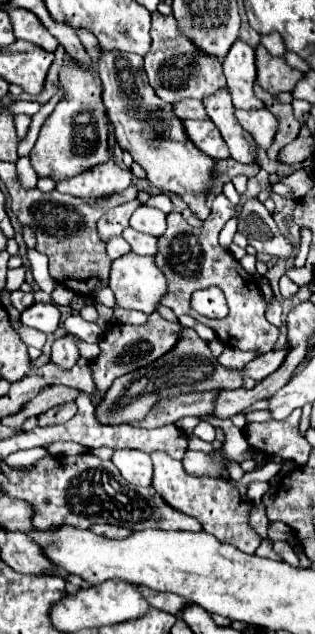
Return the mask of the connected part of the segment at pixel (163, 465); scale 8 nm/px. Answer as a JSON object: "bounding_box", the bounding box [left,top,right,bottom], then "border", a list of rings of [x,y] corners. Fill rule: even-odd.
{"bounding_box":[152,454,282,554],"border":[[[152,454],[152,462],[154,462],[152,486],[168,502],[168,506],[172,506],[174,510],[178,510],[182,514],[188,514],[188,516],[196,518],[202,524],[202,530],[216,536],[220,542],[232,544],[234,548],[238,548],[246,554],[256,552],[256,548],[260,546],[260,536],[254,532],[254,528],[248,522],[252,502],[248,502],[246,486],[252,480],[270,480],[272,476],[276,476],[280,472],[282,462],[268,461],[262,470],[246,472],[242,476],[242,480],[238,480],[238,482],[226,480],[226,478],[192,476],[184,470],[182,462],[178,462],[174,458],[168,458],[168,454]]]}

